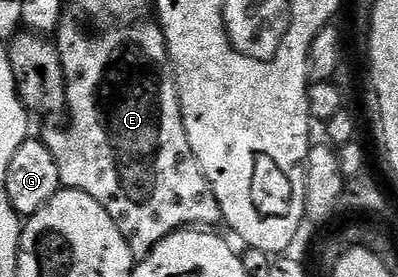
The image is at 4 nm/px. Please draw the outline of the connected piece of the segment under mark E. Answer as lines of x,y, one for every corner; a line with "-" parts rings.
66,17
55,31
55,45
65,73
65,105
69,123
65,130
49,130
43,134
43,141
55,156
55,164
59,164
59,176
62,187
66,190
81,190
87,196
91,196
98,202
105,211
115,220
115,228
127,240
127,248
131,248
131,256
135,260
145,258
160,244
167,236
171,236
176,230
186,228
217,228
222,225
221,209
219,200
215,200
215,192
195,156
195,152
189,143
189,137
183,124
181,115
181,97
177,91
177,73
173,71
173,62
169,58
169,49
165,43
165,33
161,31
160,25
156,21
137,22
134,26
129,24
117,24
114,30
105,30
102,34
88,34
75,19

